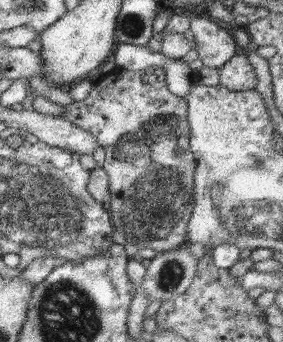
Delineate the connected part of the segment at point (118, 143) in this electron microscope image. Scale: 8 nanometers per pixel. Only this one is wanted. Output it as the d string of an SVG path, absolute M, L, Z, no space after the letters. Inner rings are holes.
M150 67L149 69L138 70L133 72L132 70L125 70L121 68L115 68L103 78L101 81L97 81L93 84L92 89L84 100L75 101L69 105L62 106L65 109L65 113L59 117L65 117L65 120L70 120L75 126L90 132L97 141L97 144L103 146L106 150L106 157L103 163L103 168L109 177L109 190L110 201L107 208L110 211L110 221L112 225L117 229L122 236L122 241L134 244L138 249L151 248L157 252L157 254L165 253L185 245L187 240L187 227L192 215L192 210L196 205L194 201L194 159L191 152L190 141L190 128L187 116L187 101L180 96L175 96L175 91L172 86L167 82L166 71L161 67ZM143 74L155 74L157 76L157 82L149 84L149 82L143 82Z

